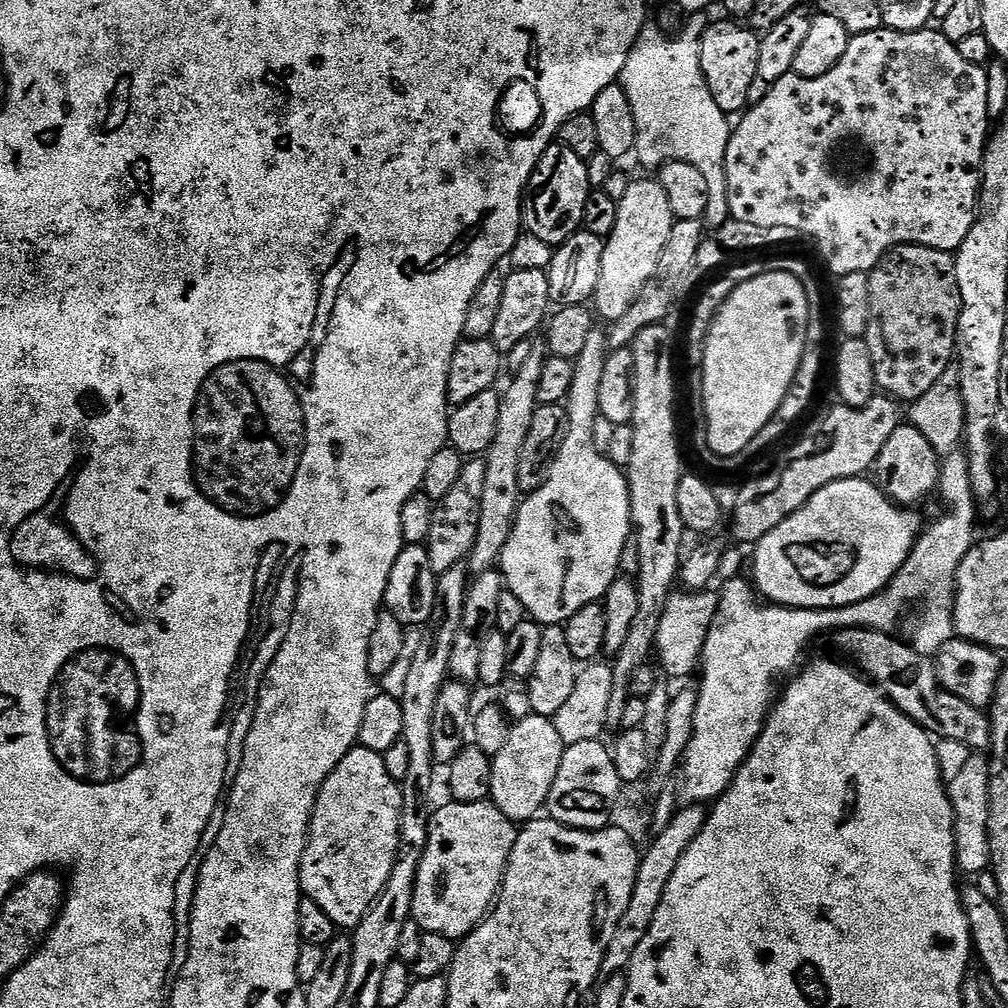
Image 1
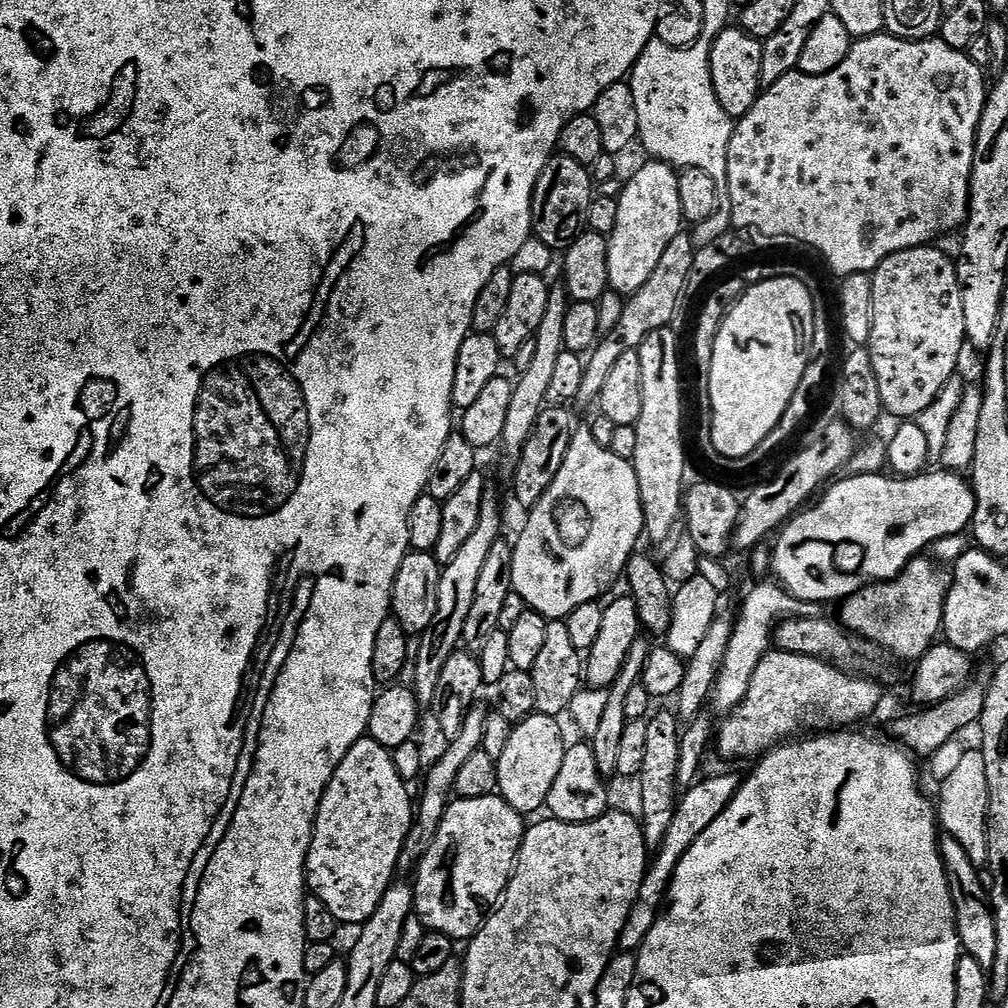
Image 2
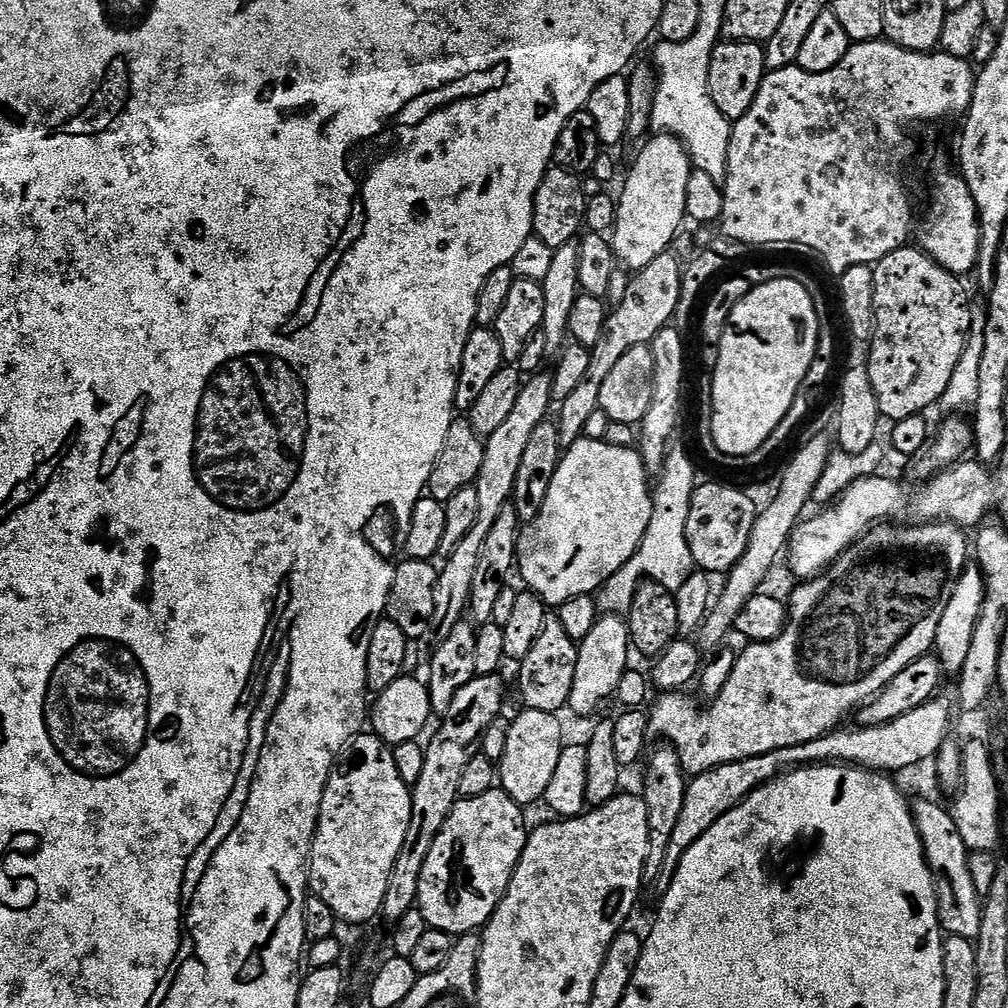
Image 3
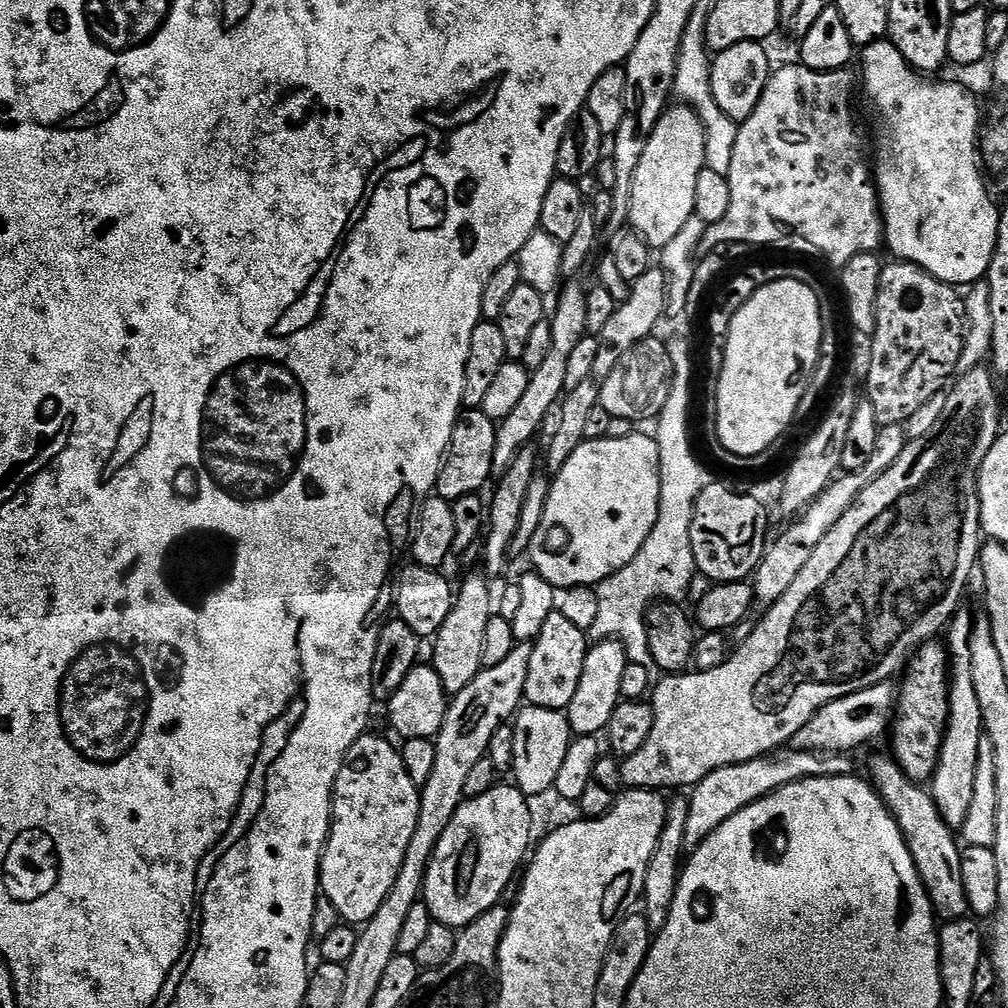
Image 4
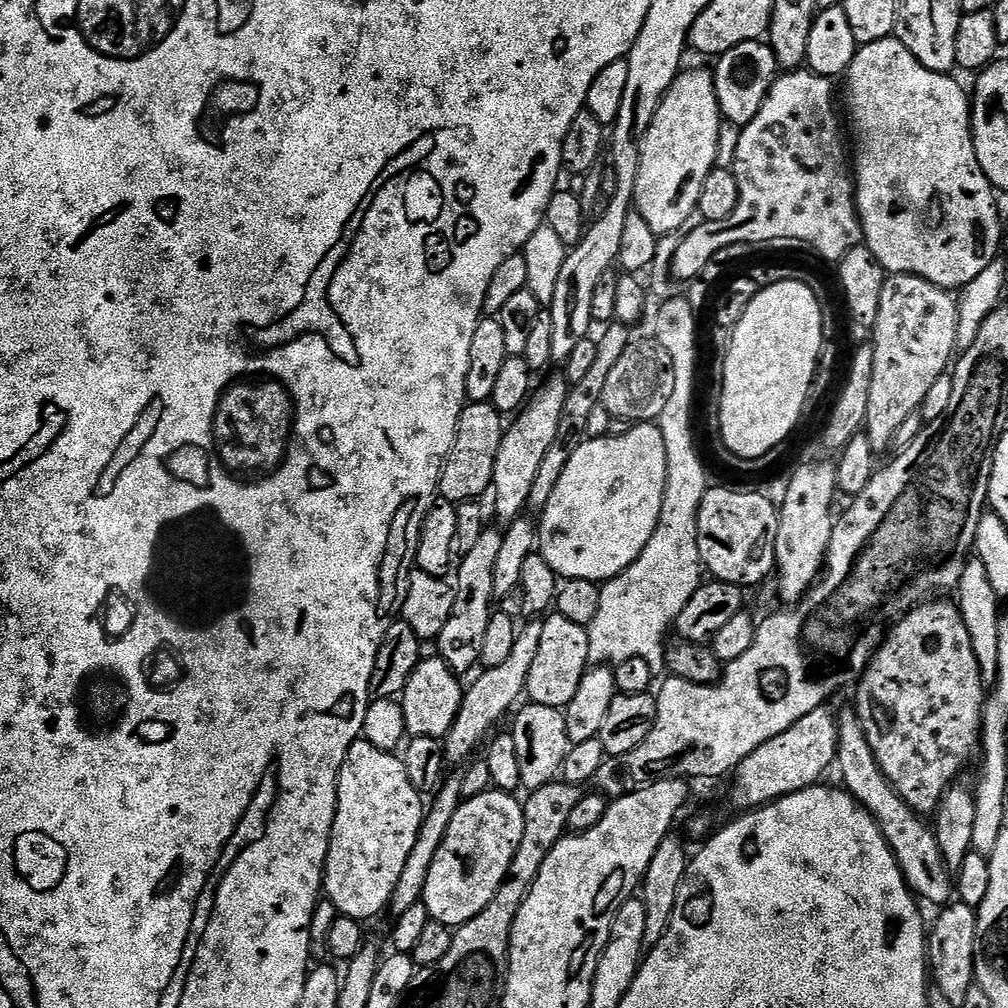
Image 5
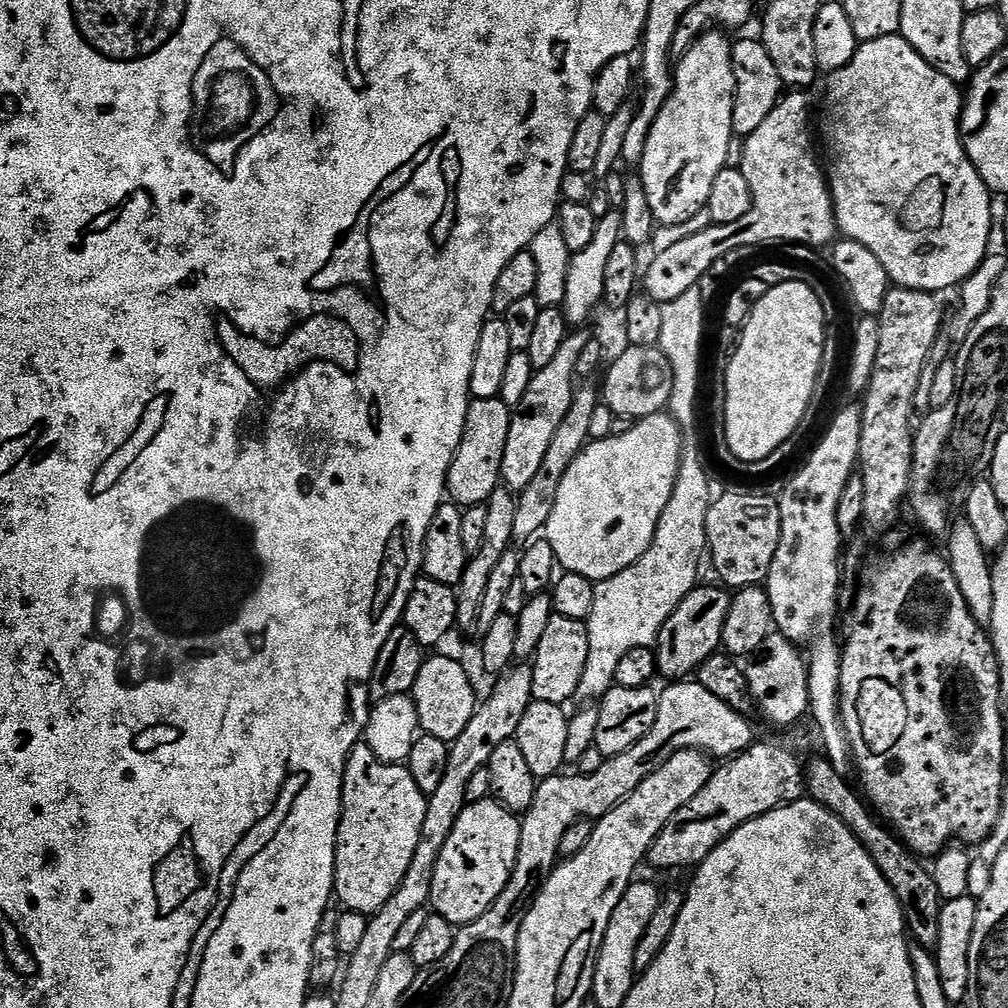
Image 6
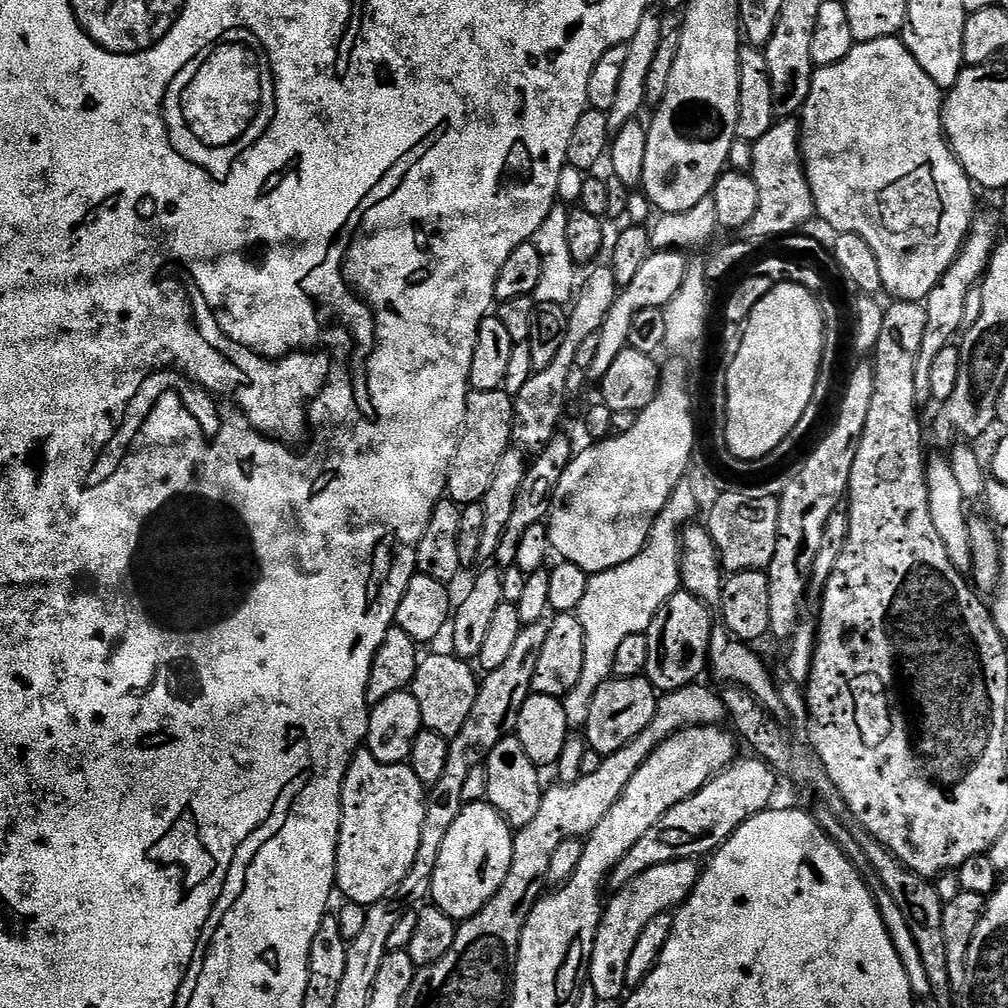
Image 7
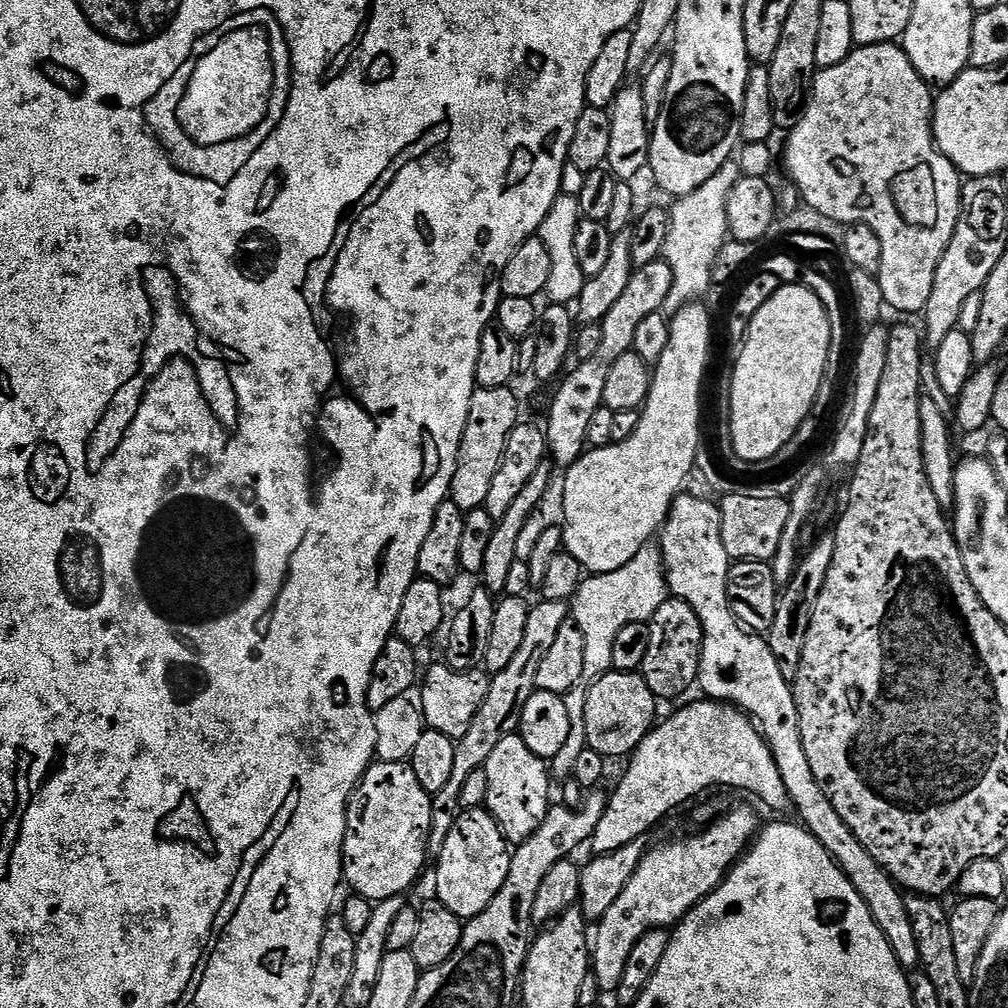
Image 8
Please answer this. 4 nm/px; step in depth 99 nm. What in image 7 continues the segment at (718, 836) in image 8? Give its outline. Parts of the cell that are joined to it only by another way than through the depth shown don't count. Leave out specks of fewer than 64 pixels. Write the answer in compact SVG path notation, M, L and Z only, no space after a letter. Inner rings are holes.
M690 859L654 866L646 870L646 874L638 874L634 882L619 889L615 893L616 897L610 902L607 901L604 915L600 917L598 934L594 942L594 954L590 958L588 967L587 984L594 986L597 1001L616 999L619 1001L625 995L628 988L624 977L626 962L630 962L630 954L638 943L638 934L642 934L642 930L646 930L646 925L653 918L658 918L658 914L679 909L680 905L688 899L702 871L701 865L696 864L699 863L695 859Z

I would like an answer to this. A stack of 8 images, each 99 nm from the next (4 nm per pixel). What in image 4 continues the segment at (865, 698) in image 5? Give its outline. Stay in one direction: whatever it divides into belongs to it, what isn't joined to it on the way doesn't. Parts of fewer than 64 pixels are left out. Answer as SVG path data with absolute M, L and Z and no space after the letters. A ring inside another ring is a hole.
M940 642L920 645L903 669L904 681L898 684L894 723L890 728L891 755L900 763L901 770L917 782L931 781L947 730L950 657L947 647L936 643Z

